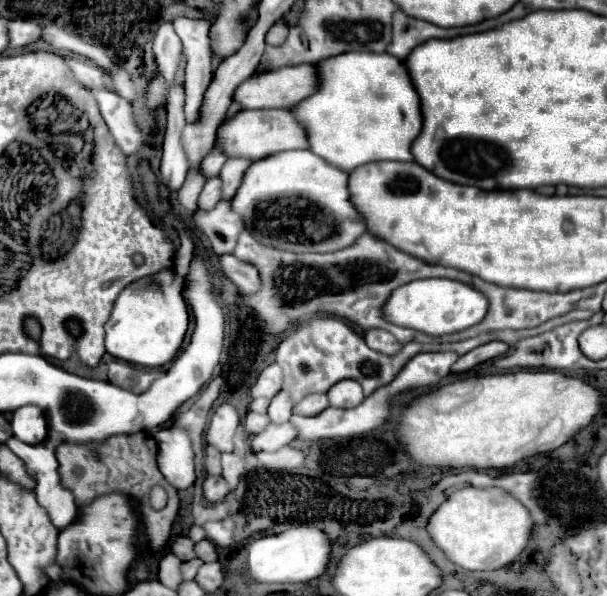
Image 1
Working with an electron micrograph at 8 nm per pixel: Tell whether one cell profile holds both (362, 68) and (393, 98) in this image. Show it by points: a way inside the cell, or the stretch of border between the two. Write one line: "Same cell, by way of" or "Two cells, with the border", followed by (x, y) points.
Same cell, by way of (383, 78)

